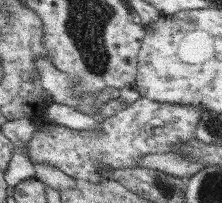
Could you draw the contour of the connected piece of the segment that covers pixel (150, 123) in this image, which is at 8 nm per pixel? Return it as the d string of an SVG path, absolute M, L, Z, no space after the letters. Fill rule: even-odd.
M138 98L132 104L126 104L118 114L100 120L100 132L74 132L64 126L50 124L44 130L36 130L28 142L28 156L32 162L48 162L58 166L66 176L74 180L88 180L92 184L102 182L94 166L110 168L128 168L132 170L138 164L138 158L144 154L166 154L176 142L194 138L194 126L198 122L202 106L192 104L162 104L148 98Z

